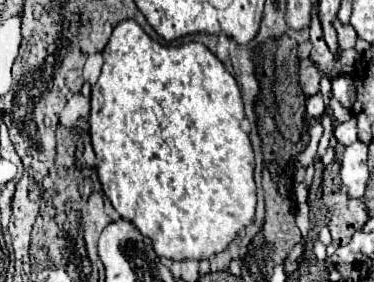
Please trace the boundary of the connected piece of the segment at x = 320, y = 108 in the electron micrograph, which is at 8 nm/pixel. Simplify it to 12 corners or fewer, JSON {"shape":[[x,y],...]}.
{"shape":[[321,93],[307,99],[309,117],[319,119],[325,111]]}

